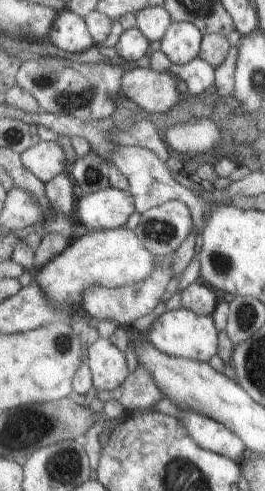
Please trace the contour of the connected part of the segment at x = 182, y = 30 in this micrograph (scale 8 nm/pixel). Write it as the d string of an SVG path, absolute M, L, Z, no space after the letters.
M175 21L162 41L162 50L179 65L191 63L201 56L206 33L197 24Z

